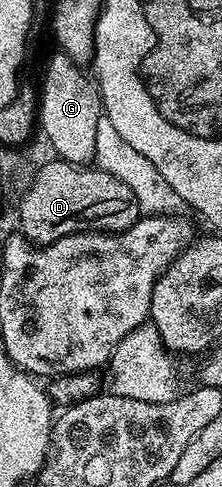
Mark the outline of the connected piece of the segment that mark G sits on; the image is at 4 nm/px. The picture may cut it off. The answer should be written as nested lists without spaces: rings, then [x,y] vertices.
[[[56,54],[47,64],[43,72],[43,88],[41,84],[41,95],[39,96],[38,123],[41,125],[41,132],[47,135],[51,148],[56,157],[70,164],[87,166],[95,159],[97,150],[97,122],[104,116],[103,97],[99,95],[99,89],[93,83],[92,77],[87,76],[82,67],[76,64],[68,56]]]

